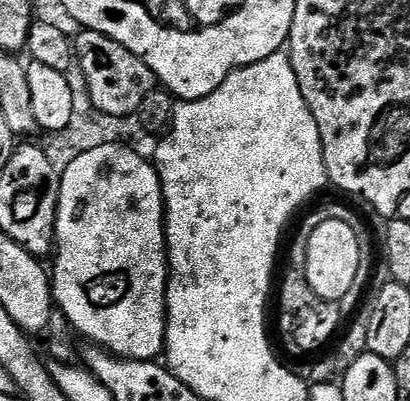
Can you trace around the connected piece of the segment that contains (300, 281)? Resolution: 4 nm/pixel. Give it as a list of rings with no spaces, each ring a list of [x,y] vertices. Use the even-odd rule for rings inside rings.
[[[321,208],[307,213],[302,218],[301,225],[298,226],[297,233],[294,234],[293,241],[289,244],[289,269],[286,270],[282,280],[280,277],[279,287],[275,292],[277,328],[281,331],[281,344],[293,356],[305,356],[308,352],[318,351],[317,353],[320,353],[326,347],[324,344],[329,339],[332,341],[342,327],[341,312],[337,309],[340,307],[334,301],[319,298],[319,294],[315,294],[315,290],[311,290],[311,282],[307,282],[305,273],[307,242],[315,230],[315,226],[319,226],[319,222],[323,222],[325,219],[327,219],[327,212]],[[280,284],[281,289],[279,289]],[[337,327],[339,327],[338,332]]]

